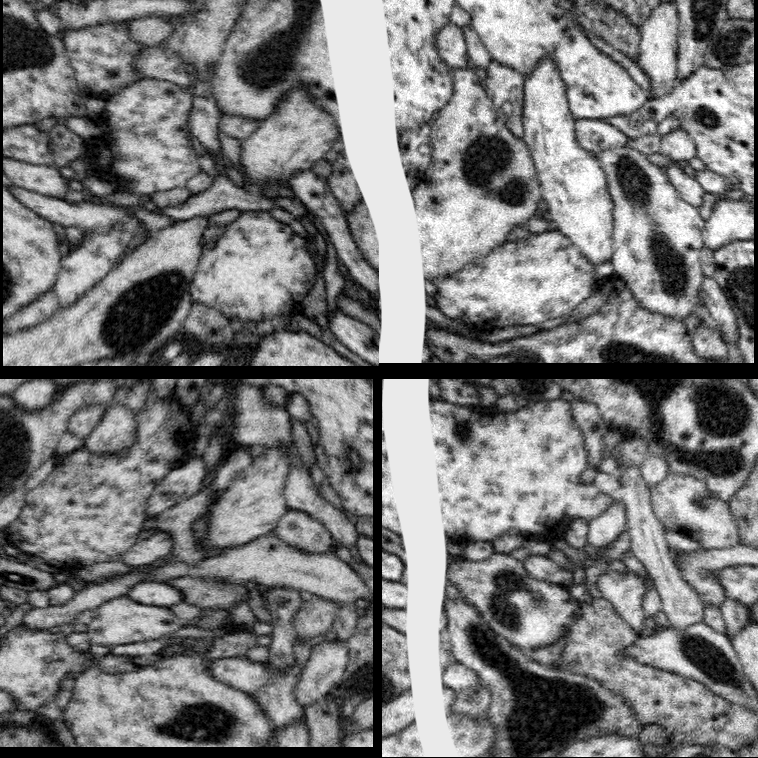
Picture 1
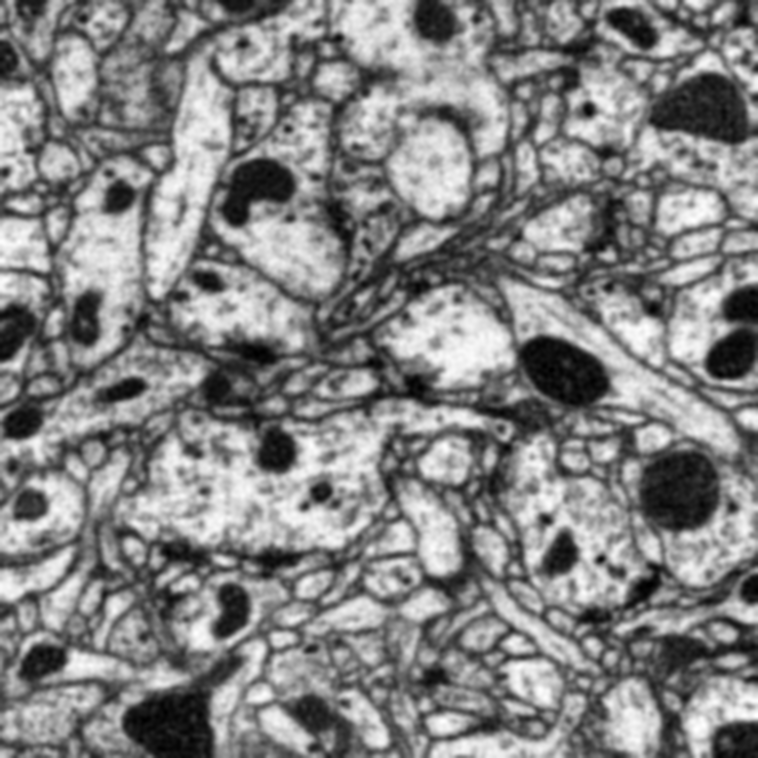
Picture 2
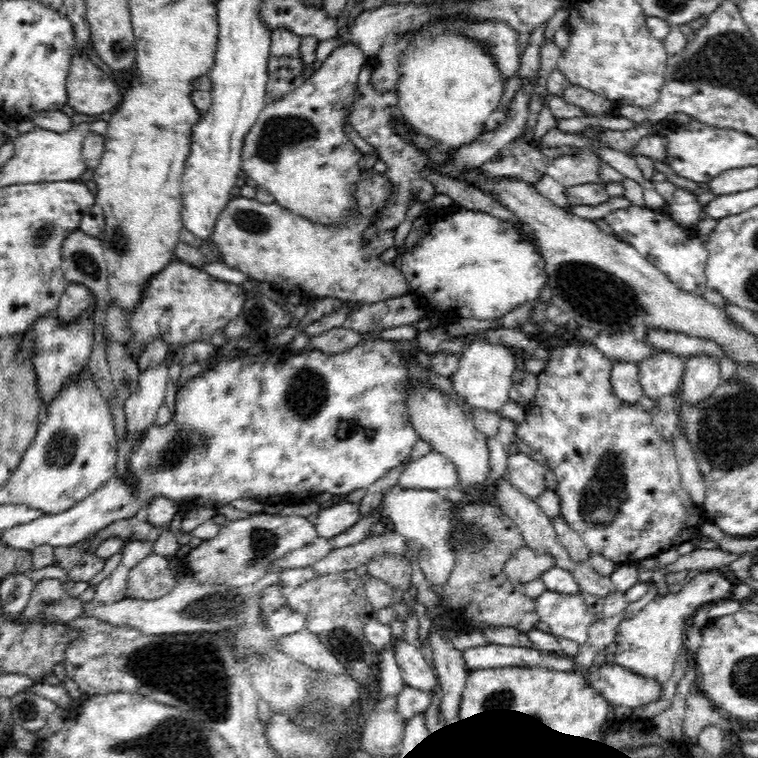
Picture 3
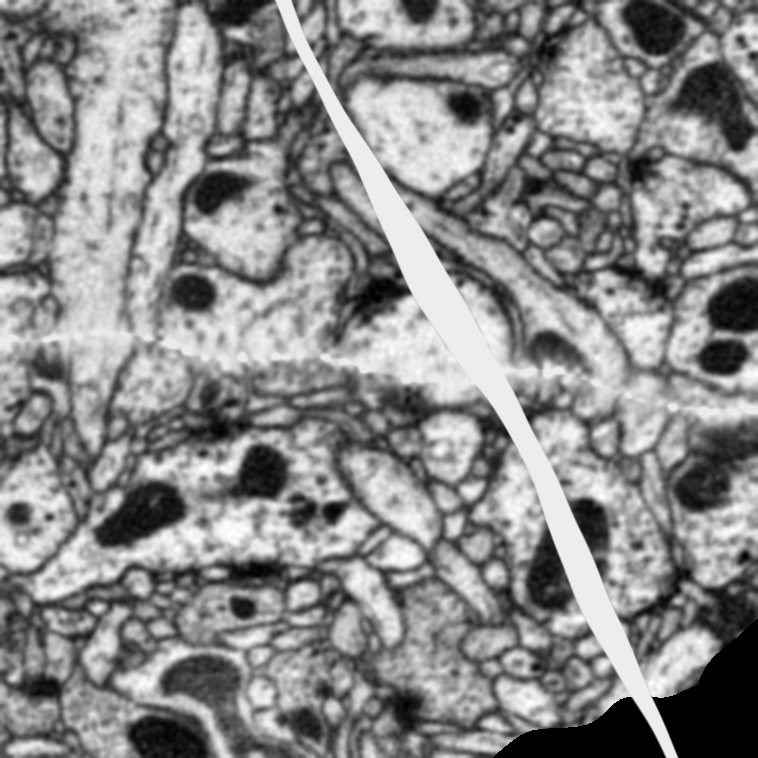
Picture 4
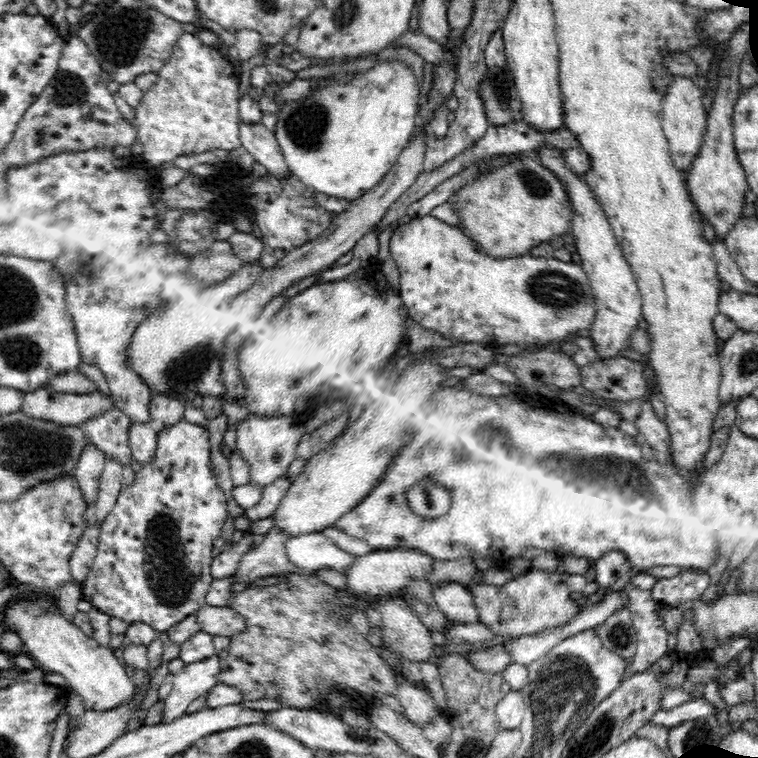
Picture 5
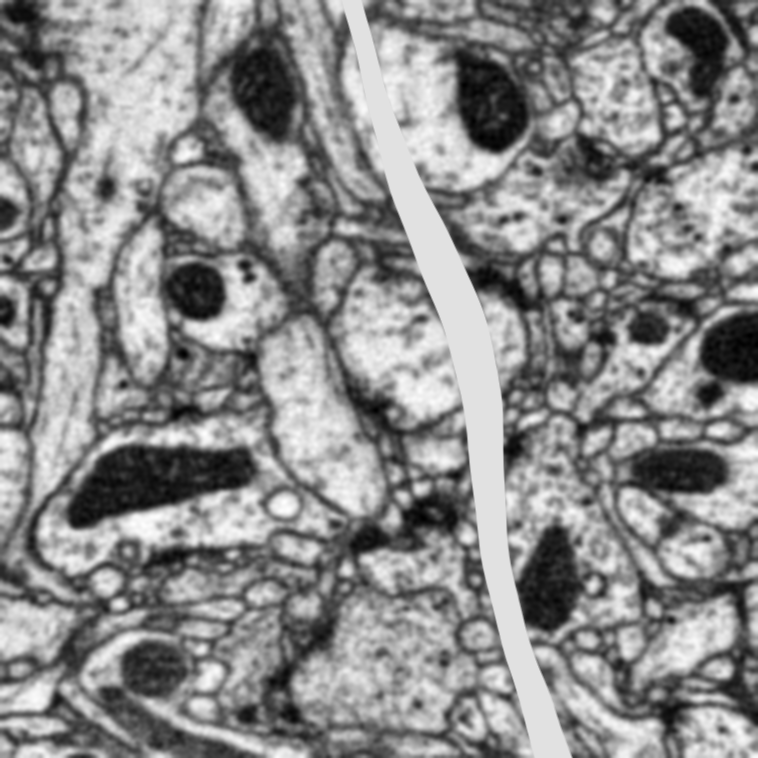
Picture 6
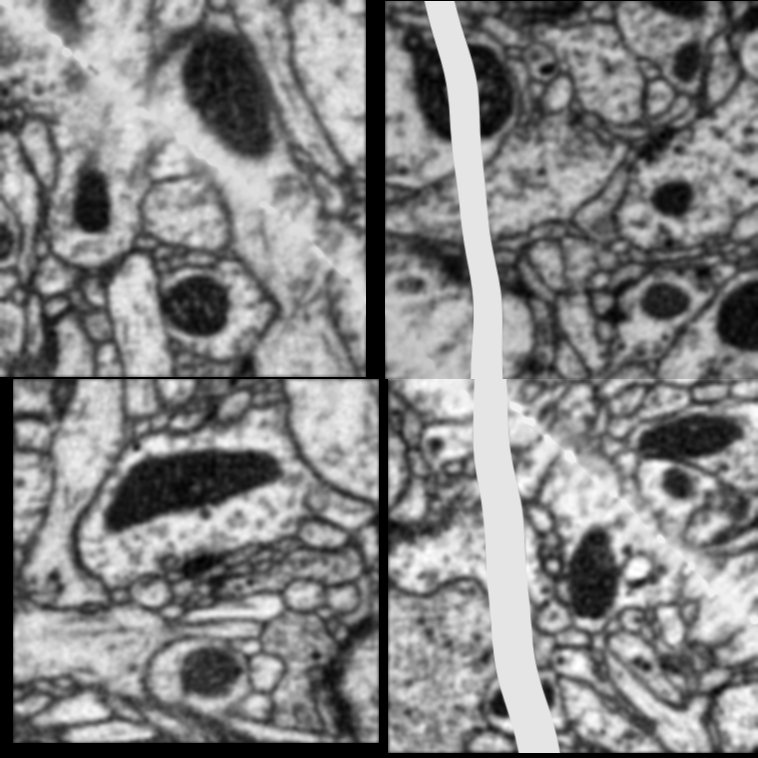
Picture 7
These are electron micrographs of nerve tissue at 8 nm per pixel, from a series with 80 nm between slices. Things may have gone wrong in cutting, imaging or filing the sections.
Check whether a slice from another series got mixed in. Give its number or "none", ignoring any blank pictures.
none

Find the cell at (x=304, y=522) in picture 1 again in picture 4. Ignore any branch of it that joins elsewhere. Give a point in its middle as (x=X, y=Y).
(x=383, y=607)

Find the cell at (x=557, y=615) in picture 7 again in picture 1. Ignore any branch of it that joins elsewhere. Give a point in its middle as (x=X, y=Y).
(x=203, y=594)

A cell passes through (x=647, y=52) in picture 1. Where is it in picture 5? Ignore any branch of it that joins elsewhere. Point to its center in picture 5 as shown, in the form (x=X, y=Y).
(x=683, y=119)

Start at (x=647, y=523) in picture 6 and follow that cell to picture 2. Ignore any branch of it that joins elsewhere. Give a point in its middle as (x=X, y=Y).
(x=655, y=437)

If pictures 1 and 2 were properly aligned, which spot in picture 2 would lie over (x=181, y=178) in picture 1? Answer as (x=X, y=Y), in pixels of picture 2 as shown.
(x=539, y=242)

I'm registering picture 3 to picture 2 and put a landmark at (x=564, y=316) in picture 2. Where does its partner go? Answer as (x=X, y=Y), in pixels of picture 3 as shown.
(x=596, y=242)

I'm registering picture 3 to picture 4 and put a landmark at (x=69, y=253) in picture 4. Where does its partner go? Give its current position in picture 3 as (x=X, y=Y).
(x=118, y=172)

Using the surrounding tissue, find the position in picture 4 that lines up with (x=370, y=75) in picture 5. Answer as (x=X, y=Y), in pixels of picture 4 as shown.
(x=388, y=61)

